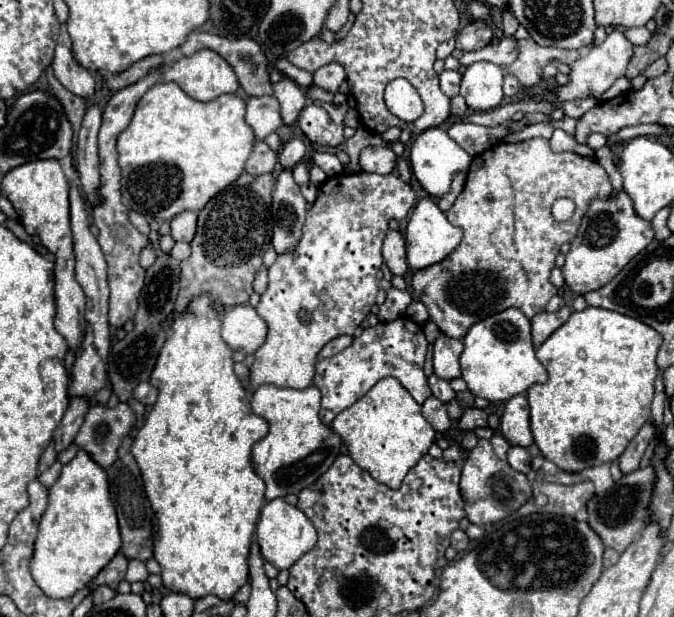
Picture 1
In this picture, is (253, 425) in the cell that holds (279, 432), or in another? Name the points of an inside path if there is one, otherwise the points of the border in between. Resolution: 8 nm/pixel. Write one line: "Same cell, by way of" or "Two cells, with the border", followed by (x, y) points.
Two cells, with the border (250, 395), (250, 403), (254, 413), (261, 415), (269, 423), (268, 434), (263, 439), (260, 439), (252, 449), (252, 461), (255, 467)

